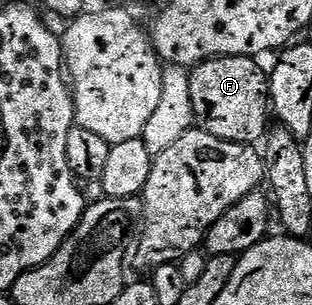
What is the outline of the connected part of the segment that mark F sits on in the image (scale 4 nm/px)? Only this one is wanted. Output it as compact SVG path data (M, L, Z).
M219 57L199 63L189 71L191 105L196 126L232 143L257 145L266 138L271 124L271 100L267 71L260 67L256 58Z

